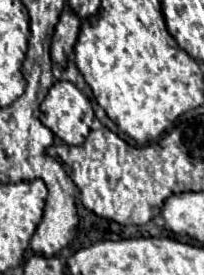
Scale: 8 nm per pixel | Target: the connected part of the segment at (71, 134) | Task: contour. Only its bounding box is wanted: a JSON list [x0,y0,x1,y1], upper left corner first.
[40,80,94,144]

